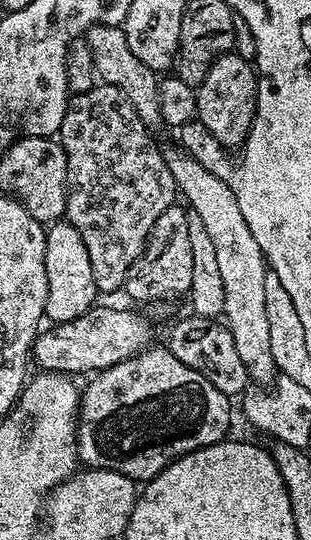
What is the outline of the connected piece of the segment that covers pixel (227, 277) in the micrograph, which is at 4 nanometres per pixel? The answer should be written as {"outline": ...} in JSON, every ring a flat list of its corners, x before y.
{"outline":[[179,150,168,151,166,158,176,189,189,207,201,214,201,222,205,222,205,230,213,246,217,246,217,263,225,285,223,316,228,330,233,334,237,354,241,362,245,362,248,377,256,385,270,385,277,376,277,369,273,350,269,346,269,314,265,314,265,278,269,265,263,259,261,246,257,246,257,238,253,238,253,230,249,230,249,222,245,222,241,206,237,206,233,190,229,190,229,186,221,182,216,173,209,174,201,162]]}

